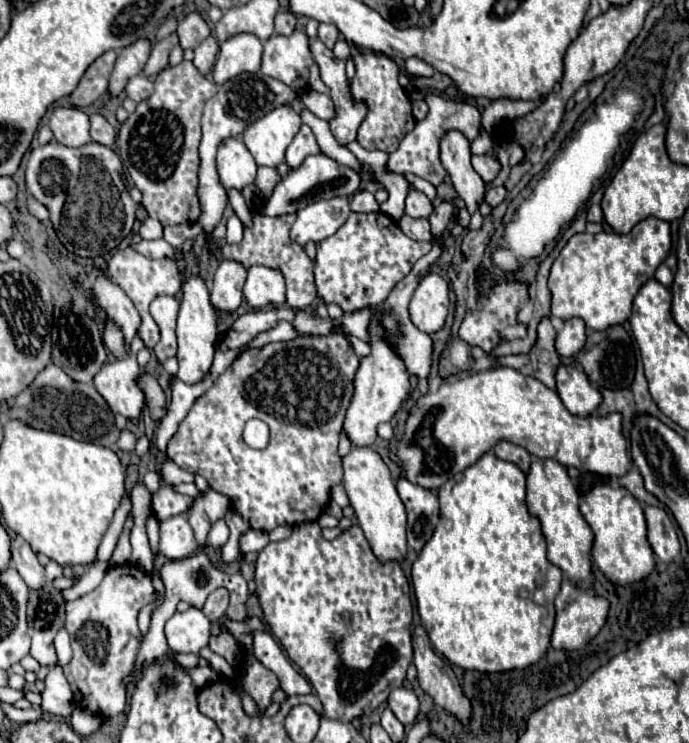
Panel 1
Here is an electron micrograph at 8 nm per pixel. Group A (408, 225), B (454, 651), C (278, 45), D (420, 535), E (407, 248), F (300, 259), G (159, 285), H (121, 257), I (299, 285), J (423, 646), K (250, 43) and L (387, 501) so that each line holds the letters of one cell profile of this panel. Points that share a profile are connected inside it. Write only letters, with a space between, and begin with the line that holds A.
A
B
C
D
E
F I
G H
J
K
L

